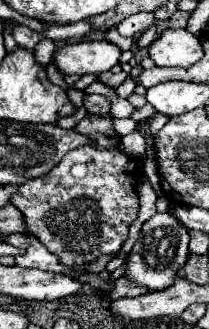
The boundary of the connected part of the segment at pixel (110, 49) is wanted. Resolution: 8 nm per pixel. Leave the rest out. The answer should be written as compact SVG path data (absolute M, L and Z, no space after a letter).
M84 41L76 45L64 45L54 51L52 61L62 73L100 75L110 71L122 55L122 49L110 41Z

